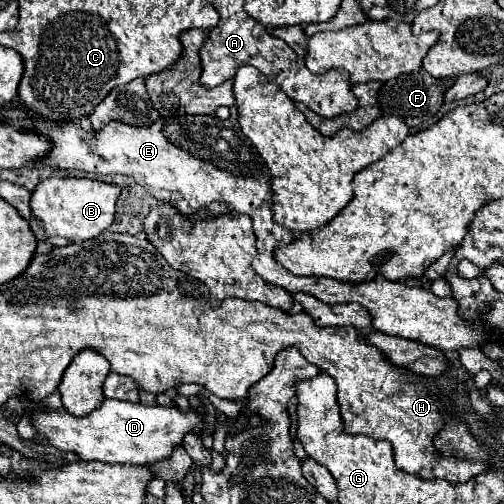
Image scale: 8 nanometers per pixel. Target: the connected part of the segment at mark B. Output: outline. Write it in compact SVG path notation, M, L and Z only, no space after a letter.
M50 176L42 180L32 194L32 214L44 224L48 236L64 236L74 242L84 242L102 234L112 222L116 212L116 200L120 196L118 186L90 180L90 178L58 178Z

